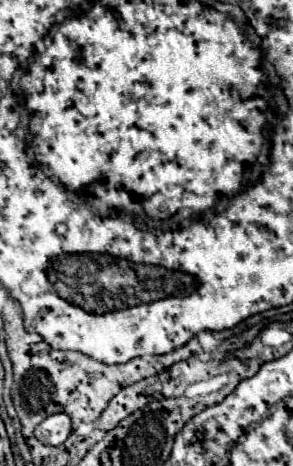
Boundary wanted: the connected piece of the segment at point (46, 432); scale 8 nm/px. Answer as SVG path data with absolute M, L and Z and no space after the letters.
M57 413L47 417L43 423L35 427L35 437L45 445L61 445L71 435L71 421L65 413Z

